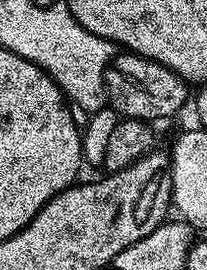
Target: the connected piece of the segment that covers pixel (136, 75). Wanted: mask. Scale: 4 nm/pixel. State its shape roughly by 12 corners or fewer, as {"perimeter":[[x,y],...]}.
{"perimeter":[[124,51],[106,71],[108,105],[157,123],[189,104],[189,82]]}

